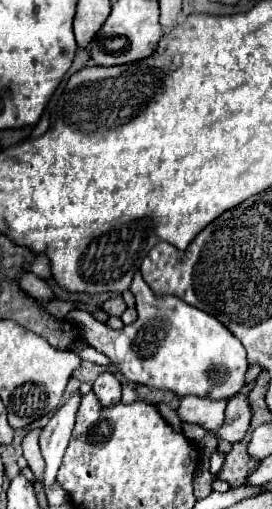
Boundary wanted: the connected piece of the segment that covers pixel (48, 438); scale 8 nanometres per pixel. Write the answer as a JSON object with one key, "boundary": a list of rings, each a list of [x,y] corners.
{"boundary":[[[75,392],[43,428],[41,452],[45,458],[45,474],[43,474],[45,490],[49,490],[55,484],[55,476],[61,466],[63,452],[67,448],[67,442],[69,442],[69,436],[71,436],[71,430],[75,424],[75,414],[77,414],[79,402],[81,402],[81,396]]]}

